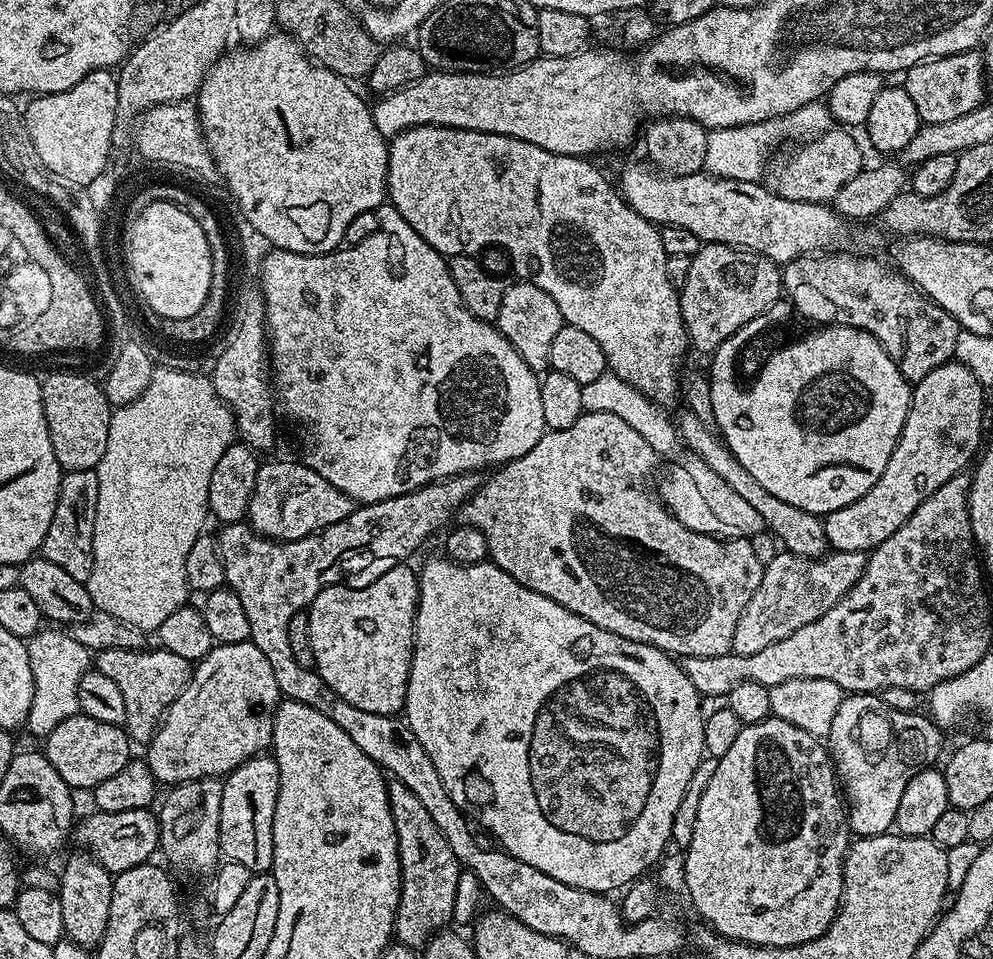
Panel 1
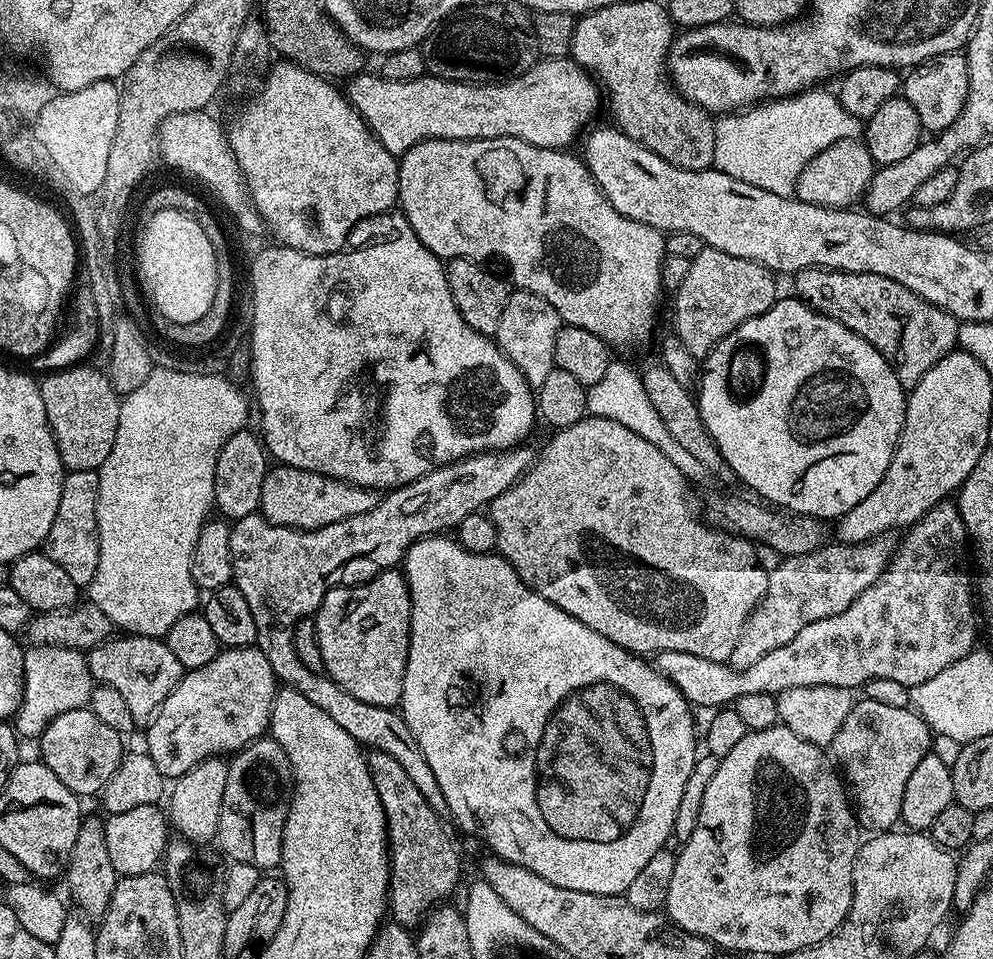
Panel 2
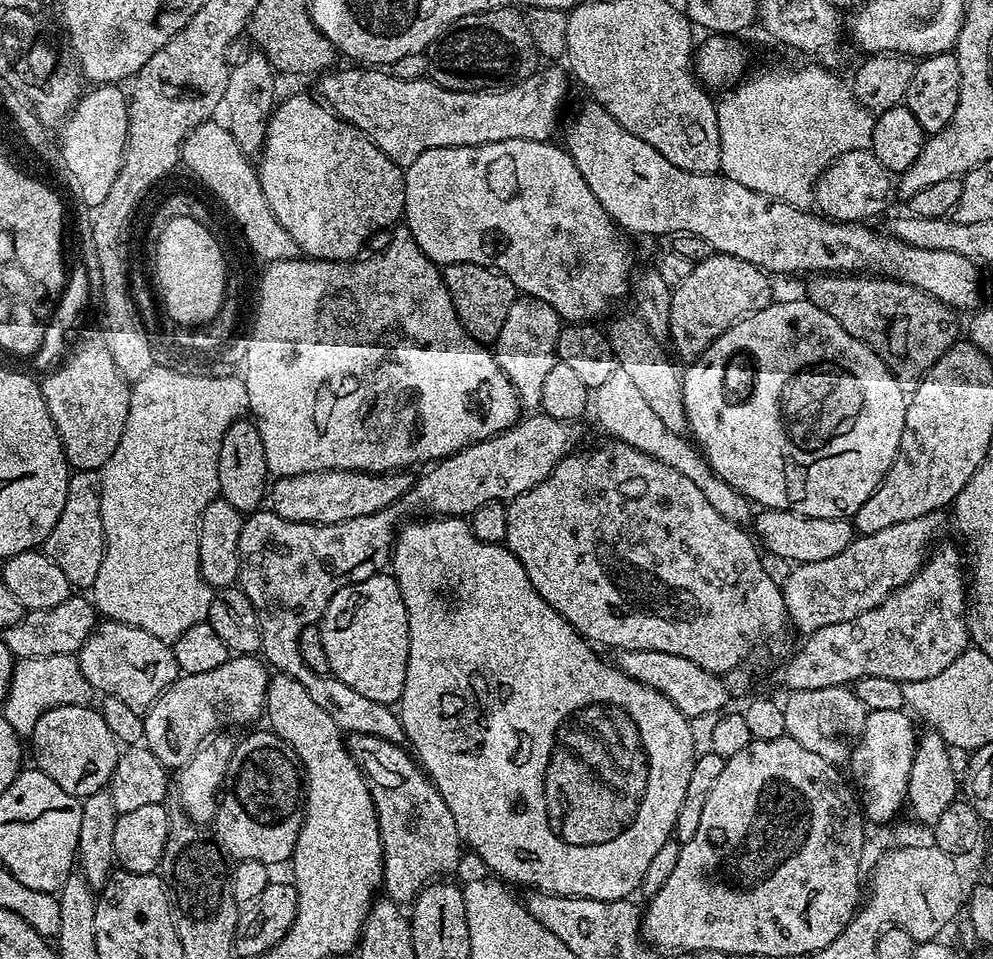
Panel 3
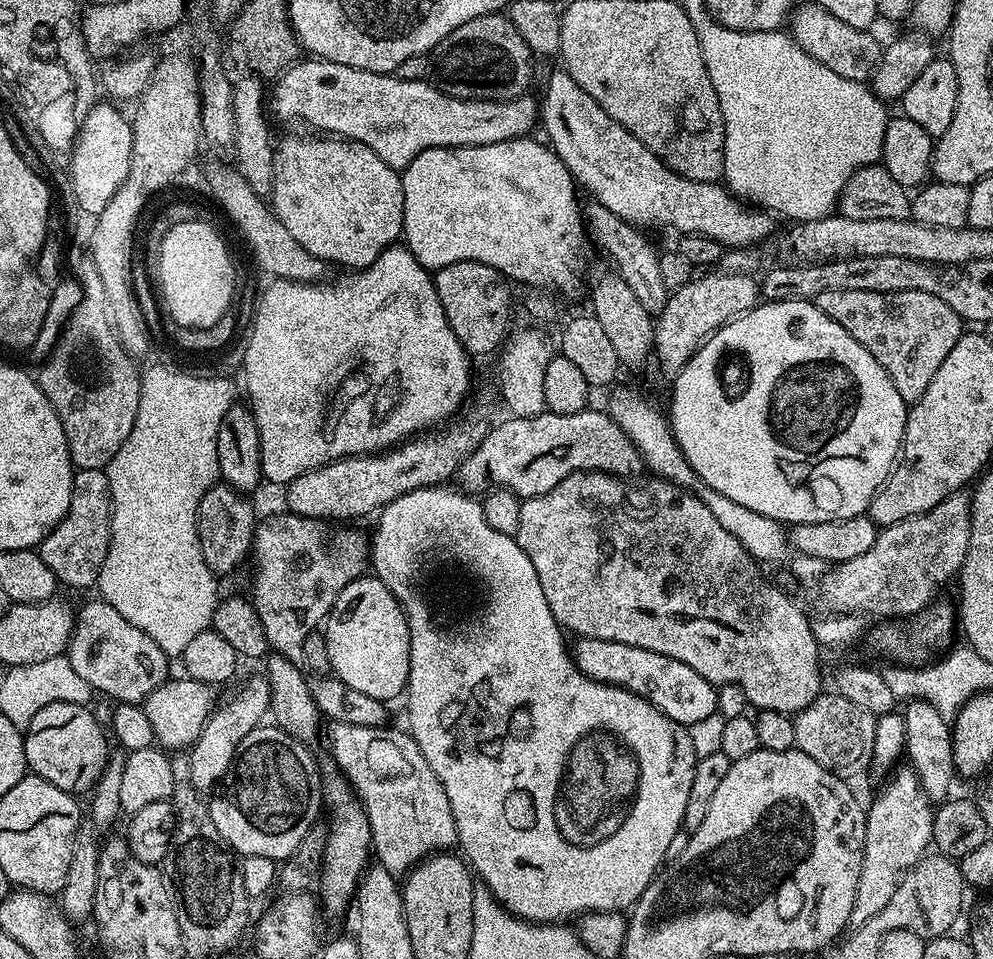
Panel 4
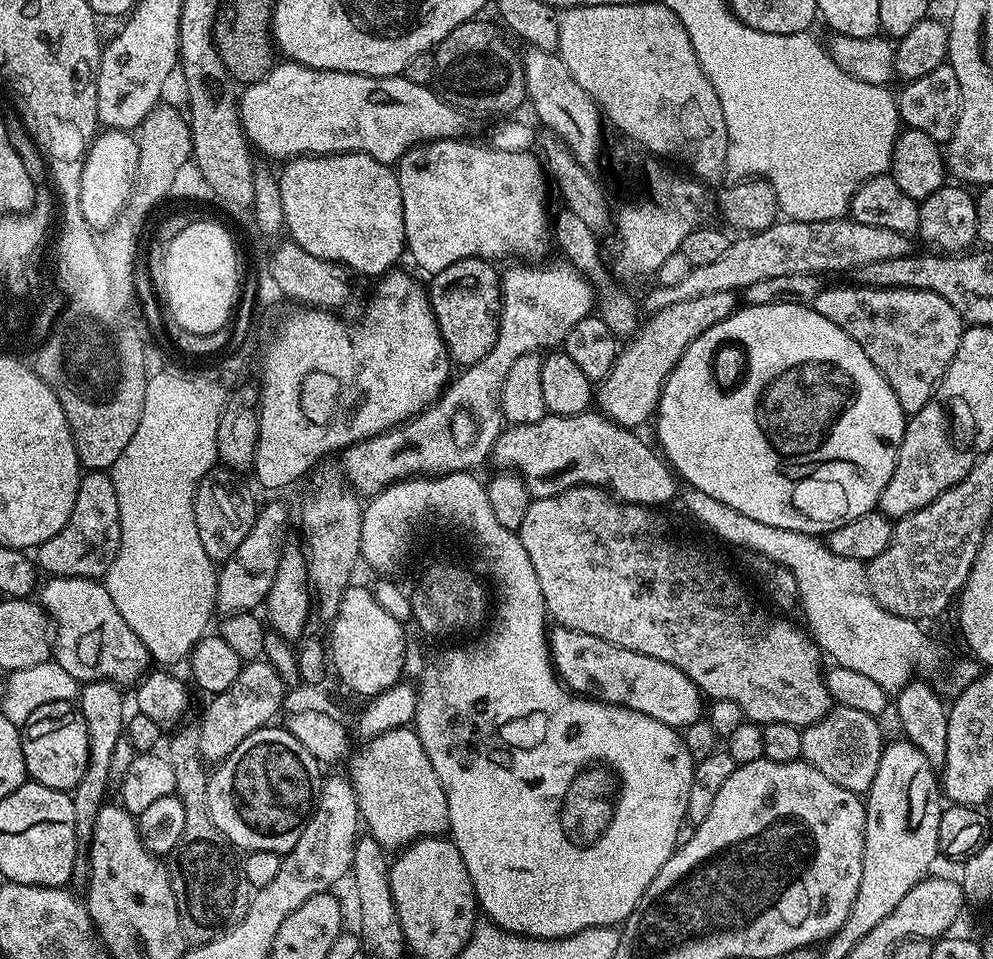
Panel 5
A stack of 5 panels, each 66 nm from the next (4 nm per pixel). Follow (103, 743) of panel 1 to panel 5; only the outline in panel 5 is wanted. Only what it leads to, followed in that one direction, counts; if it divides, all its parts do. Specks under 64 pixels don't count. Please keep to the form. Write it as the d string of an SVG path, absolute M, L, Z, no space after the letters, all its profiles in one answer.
M46 702L46 706L38 706L20 728L20 741L29 781L66 793L71 793L78 782L82 782L90 758L90 738L86 718L82 718L75 703Z

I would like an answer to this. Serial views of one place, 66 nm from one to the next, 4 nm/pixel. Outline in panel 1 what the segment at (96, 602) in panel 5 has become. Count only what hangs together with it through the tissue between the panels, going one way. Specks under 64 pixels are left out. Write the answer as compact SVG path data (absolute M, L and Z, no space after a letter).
M159 646L147 650L106 650L95 653L95 671L106 674L118 685L122 699L126 705L126 729L129 740L137 745L147 745L164 715L178 694L188 685L193 665L186 658L178 658L178 654L170 654Z

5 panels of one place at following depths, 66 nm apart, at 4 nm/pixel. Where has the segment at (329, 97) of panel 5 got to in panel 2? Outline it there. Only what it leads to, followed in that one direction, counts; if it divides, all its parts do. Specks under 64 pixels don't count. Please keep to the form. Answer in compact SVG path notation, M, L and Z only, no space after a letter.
M571 58L537 59L530 70L499 84L439 80L427 74L406 82L387 80L379 74L356 76L346 88L346 95L382 146L397 158L423 140L481 140L503 136L518 138L539 148L564 150L572 146L568 144L575 142L576 135L578 140L593 123L592 115L602 108L602 92L597 81Z

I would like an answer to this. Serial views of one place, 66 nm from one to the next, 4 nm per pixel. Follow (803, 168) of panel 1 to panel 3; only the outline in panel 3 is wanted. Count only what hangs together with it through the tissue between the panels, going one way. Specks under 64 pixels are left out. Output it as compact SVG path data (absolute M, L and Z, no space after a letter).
M866 148L842 154L818 178L814 204L829 220L845 222L868 222L888 204L888 195L893 195L894 180L878 162L878 158Z

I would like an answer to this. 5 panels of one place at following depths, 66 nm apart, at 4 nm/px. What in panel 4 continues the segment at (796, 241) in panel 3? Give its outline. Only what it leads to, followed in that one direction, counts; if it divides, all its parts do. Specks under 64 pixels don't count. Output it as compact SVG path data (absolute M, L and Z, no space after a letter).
M557 70L549 74L544 97L541 95L538 100L538 120L548 135L547 143L570 170L577 185L581 189L589 188L593 201L606 206L626 223L644 230L677 228L680 234L693 232L714 238L728 250L752 248L772 232L773 217L737 198L723 183L687 180L666 167L630 134L630 130L610 118L610 114L574 82L569 72Z

